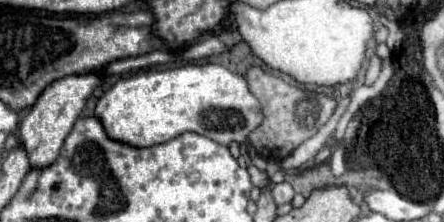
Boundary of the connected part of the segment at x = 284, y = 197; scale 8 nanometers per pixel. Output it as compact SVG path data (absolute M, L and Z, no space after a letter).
M278 183L272 187L272 197L276 201L276 205L284 205L284 203L290 203L292 197L294 197L294 189L290 183Z

